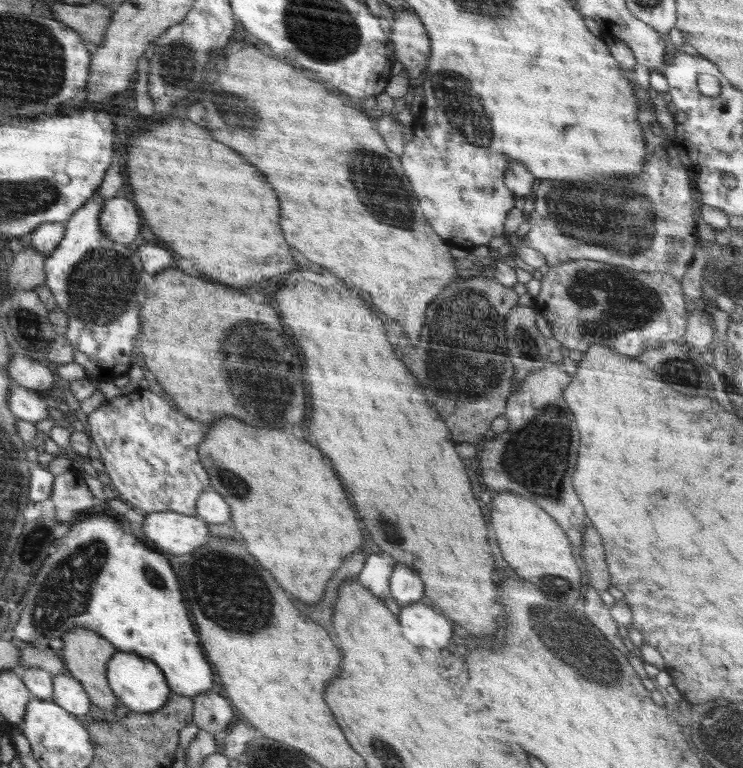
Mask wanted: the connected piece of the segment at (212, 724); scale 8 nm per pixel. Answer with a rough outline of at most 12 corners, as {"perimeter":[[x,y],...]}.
{"perimeter":[[218,693],[193,697],[192,720],[216,735],[234,722]]}

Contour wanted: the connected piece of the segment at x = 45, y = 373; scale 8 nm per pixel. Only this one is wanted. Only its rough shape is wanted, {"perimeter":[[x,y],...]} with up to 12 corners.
{"perimeter":[[17,354],[11,380],[34,391],[50,389],[54,368]]}

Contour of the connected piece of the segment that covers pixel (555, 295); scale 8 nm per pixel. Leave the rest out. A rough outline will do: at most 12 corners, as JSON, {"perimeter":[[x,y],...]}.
{"perimeter":[[587,259],[550,266],[532,307],[563,351],[637,358],[677,341],[681,283]]}

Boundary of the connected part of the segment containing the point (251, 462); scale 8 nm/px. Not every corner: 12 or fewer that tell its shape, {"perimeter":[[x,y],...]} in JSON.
{"perimeter":[[228,416],[199,444],[248,552],[298,600],[362,544],[314,446]]}

